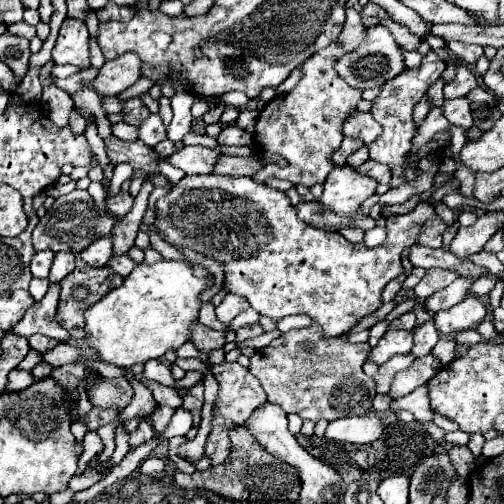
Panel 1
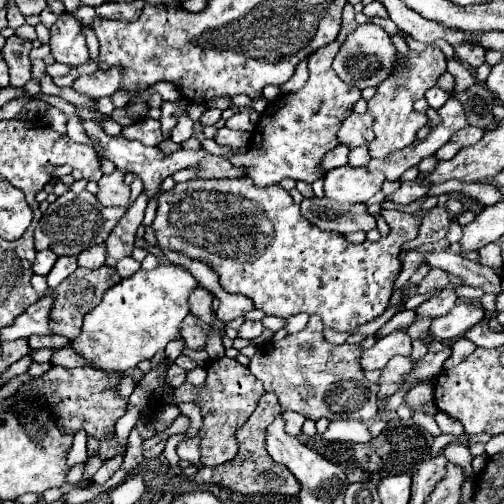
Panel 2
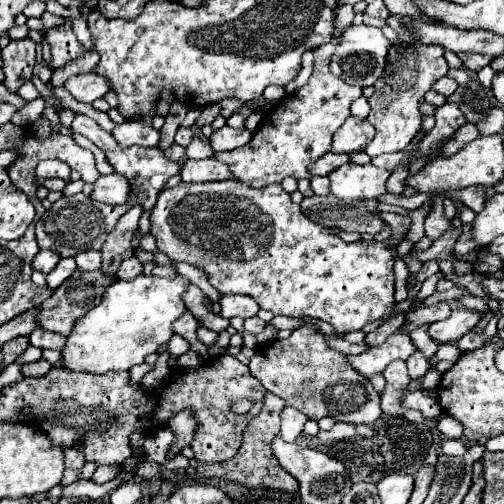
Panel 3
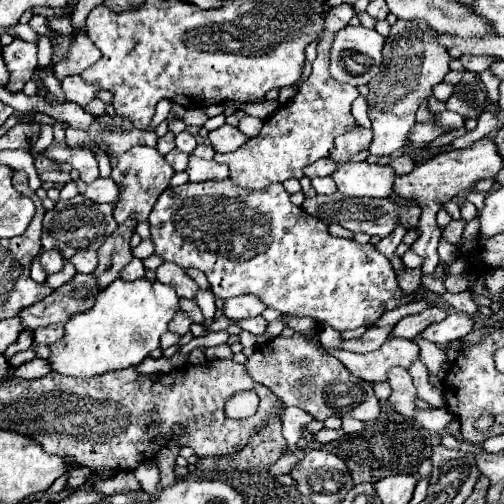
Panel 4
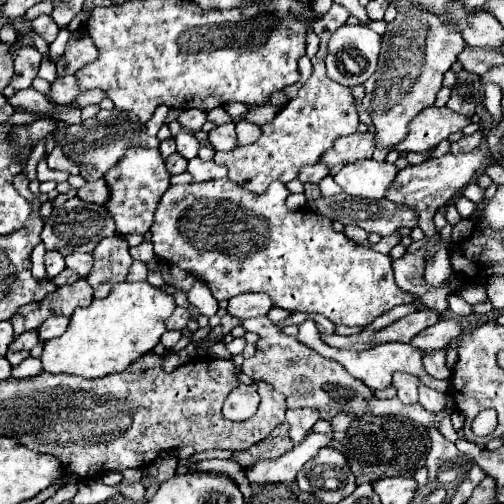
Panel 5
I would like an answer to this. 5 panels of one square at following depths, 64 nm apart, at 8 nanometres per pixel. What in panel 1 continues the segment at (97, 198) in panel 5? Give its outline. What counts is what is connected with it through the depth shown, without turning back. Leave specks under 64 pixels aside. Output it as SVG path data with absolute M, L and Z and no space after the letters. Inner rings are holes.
M120 192L118 196L108 198L106 204L108 204L108 208L110 208L118 218L124 218L124 216L130 212L130 208L132 208L134 198L132 198L128 192Z

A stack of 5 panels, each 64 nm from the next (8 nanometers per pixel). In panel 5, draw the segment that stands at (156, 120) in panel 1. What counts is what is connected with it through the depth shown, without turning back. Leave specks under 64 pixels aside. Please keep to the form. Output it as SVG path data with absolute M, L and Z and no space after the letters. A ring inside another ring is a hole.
M100 110L98 116L84 120L82 124L74 124L66 128L66 136L62 140L62 150L66 156L80 156L80 160L88 160L94 166L94 172L88 180L102 178L132 146L144 146L144 148L158 148L160 140L146 134L146 128L138 124L136 116L132 112L120 112L120 110Z

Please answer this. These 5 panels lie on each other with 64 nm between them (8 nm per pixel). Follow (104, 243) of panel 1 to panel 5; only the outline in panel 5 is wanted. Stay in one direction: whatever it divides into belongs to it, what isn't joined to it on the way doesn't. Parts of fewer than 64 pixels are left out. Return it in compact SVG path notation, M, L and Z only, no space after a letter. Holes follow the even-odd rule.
M74 252L72 256L66 256L66 266L74 272L78 272L80 276L88 276L90 270L92 270L92 264L94 264L94 258L92 254L84 254L84 252Z

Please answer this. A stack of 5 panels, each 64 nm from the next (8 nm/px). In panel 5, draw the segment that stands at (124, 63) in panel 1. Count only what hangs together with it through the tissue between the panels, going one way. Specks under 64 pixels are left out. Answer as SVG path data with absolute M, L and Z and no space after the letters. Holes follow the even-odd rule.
M62 76L62 78L56 78L56 82L52 84L48 98L56 100L58 104L68 104L68 102L74 102L78 94L82 94L82 90L76 84L76 76Z

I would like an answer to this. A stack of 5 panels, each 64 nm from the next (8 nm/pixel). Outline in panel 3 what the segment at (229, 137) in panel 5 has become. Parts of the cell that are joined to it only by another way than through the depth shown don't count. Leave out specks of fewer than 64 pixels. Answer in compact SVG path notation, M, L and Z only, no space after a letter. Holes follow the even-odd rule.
M224 126L220 130L214 130L214 134L209 138L209 143L213 150L222 152L222 150L242 148L250 142L251 138L252 132L248 132L248 130L234 130L230 126Z

